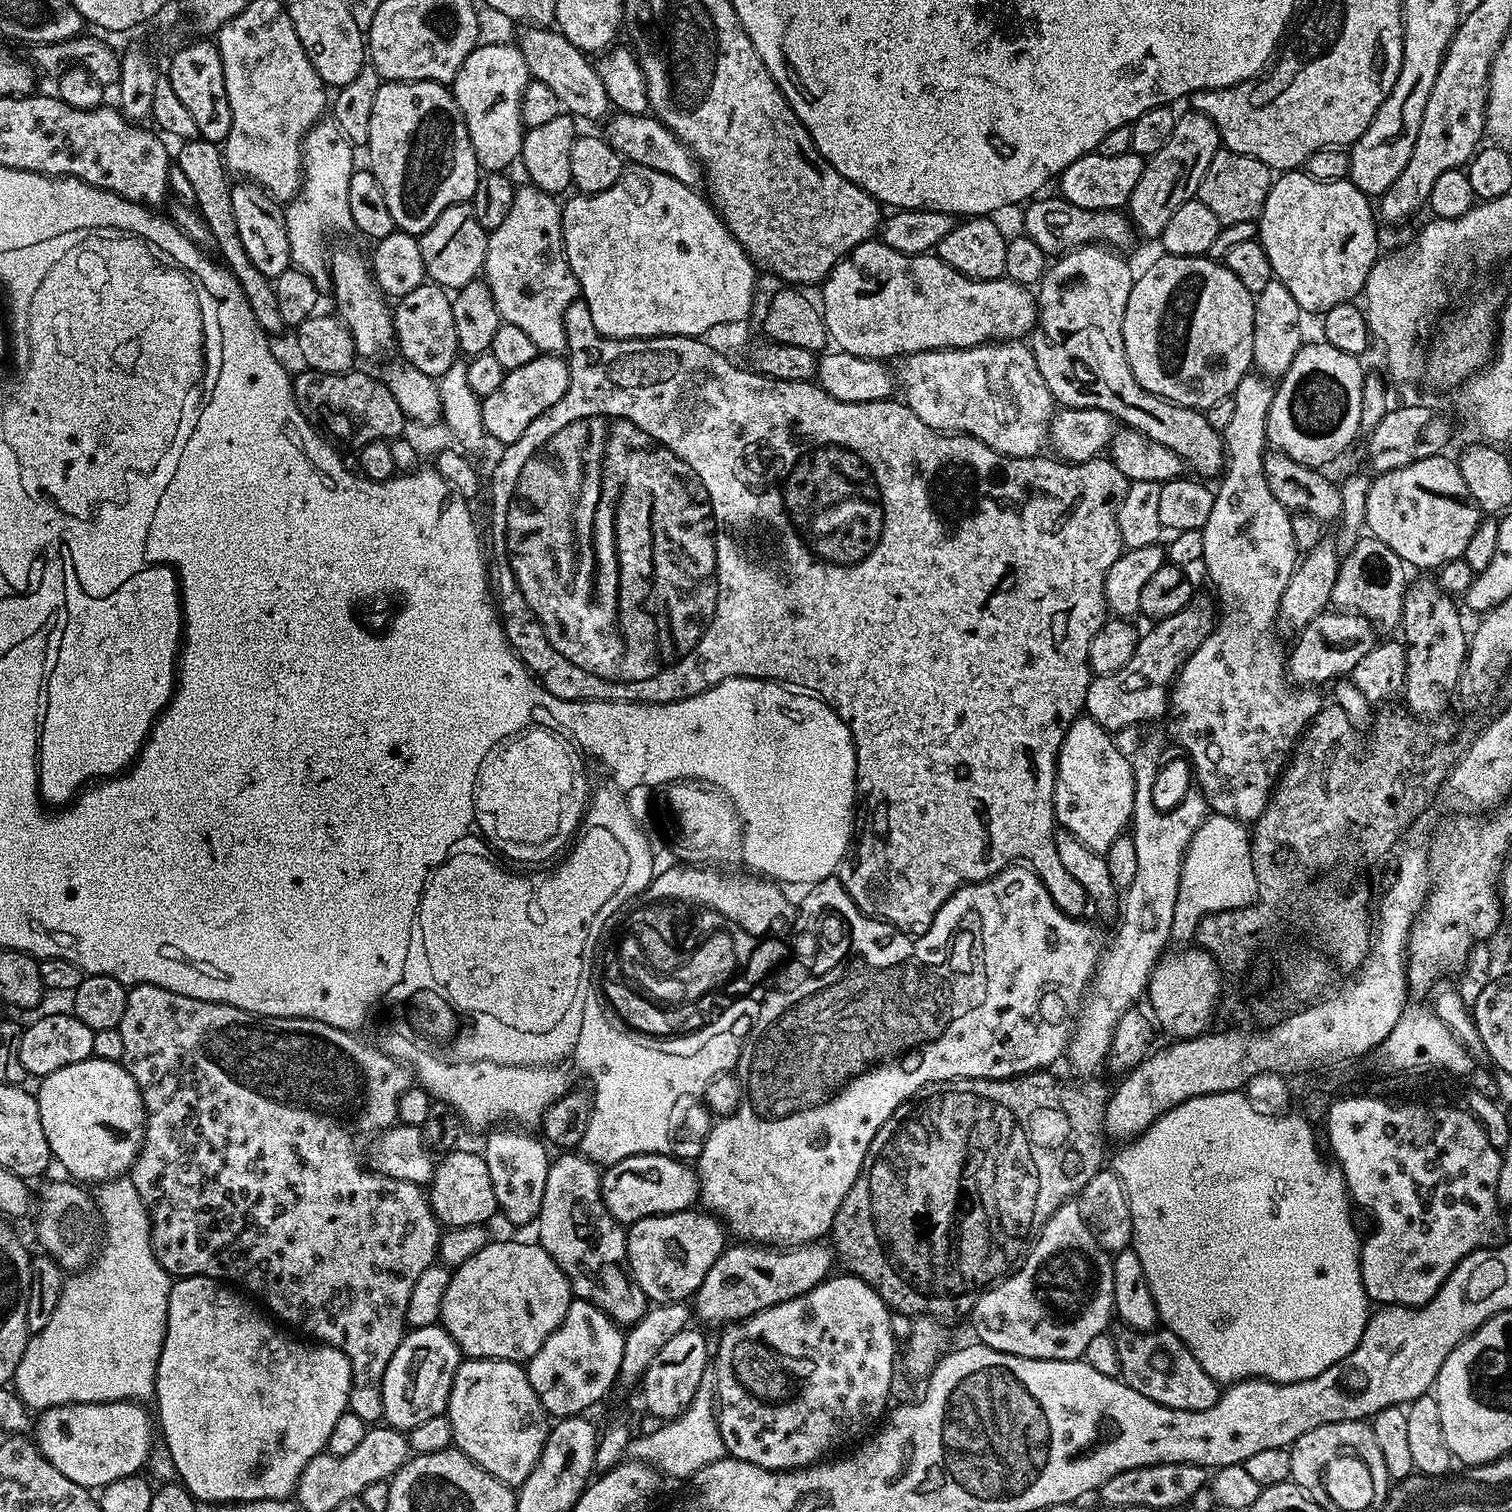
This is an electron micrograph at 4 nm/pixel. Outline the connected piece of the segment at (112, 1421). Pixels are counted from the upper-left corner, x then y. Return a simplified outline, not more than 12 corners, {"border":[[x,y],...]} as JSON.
{"border":[[143,1403],[63,1404],[34,1443],[89,1490],[137,1475],[153,1451]]}

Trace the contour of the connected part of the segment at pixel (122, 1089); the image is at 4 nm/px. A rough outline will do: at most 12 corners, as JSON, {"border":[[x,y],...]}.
{"border":[[89,1058],[34,1092],[53,1161],[121,1179],[144,1141],[123,1063]]}

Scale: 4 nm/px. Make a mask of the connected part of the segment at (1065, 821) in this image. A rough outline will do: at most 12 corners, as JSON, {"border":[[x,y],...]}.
{"border":[[1091,717],[1056,758],[1057,825],[1101,854],[1129,827],[1132,761]]}

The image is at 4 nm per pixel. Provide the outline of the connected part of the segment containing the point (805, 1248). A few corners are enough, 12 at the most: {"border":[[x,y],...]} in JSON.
{"border":[[813,1242],[725,1247],[694,1297],[704,1324],[735,1324],[833,1271]]}

